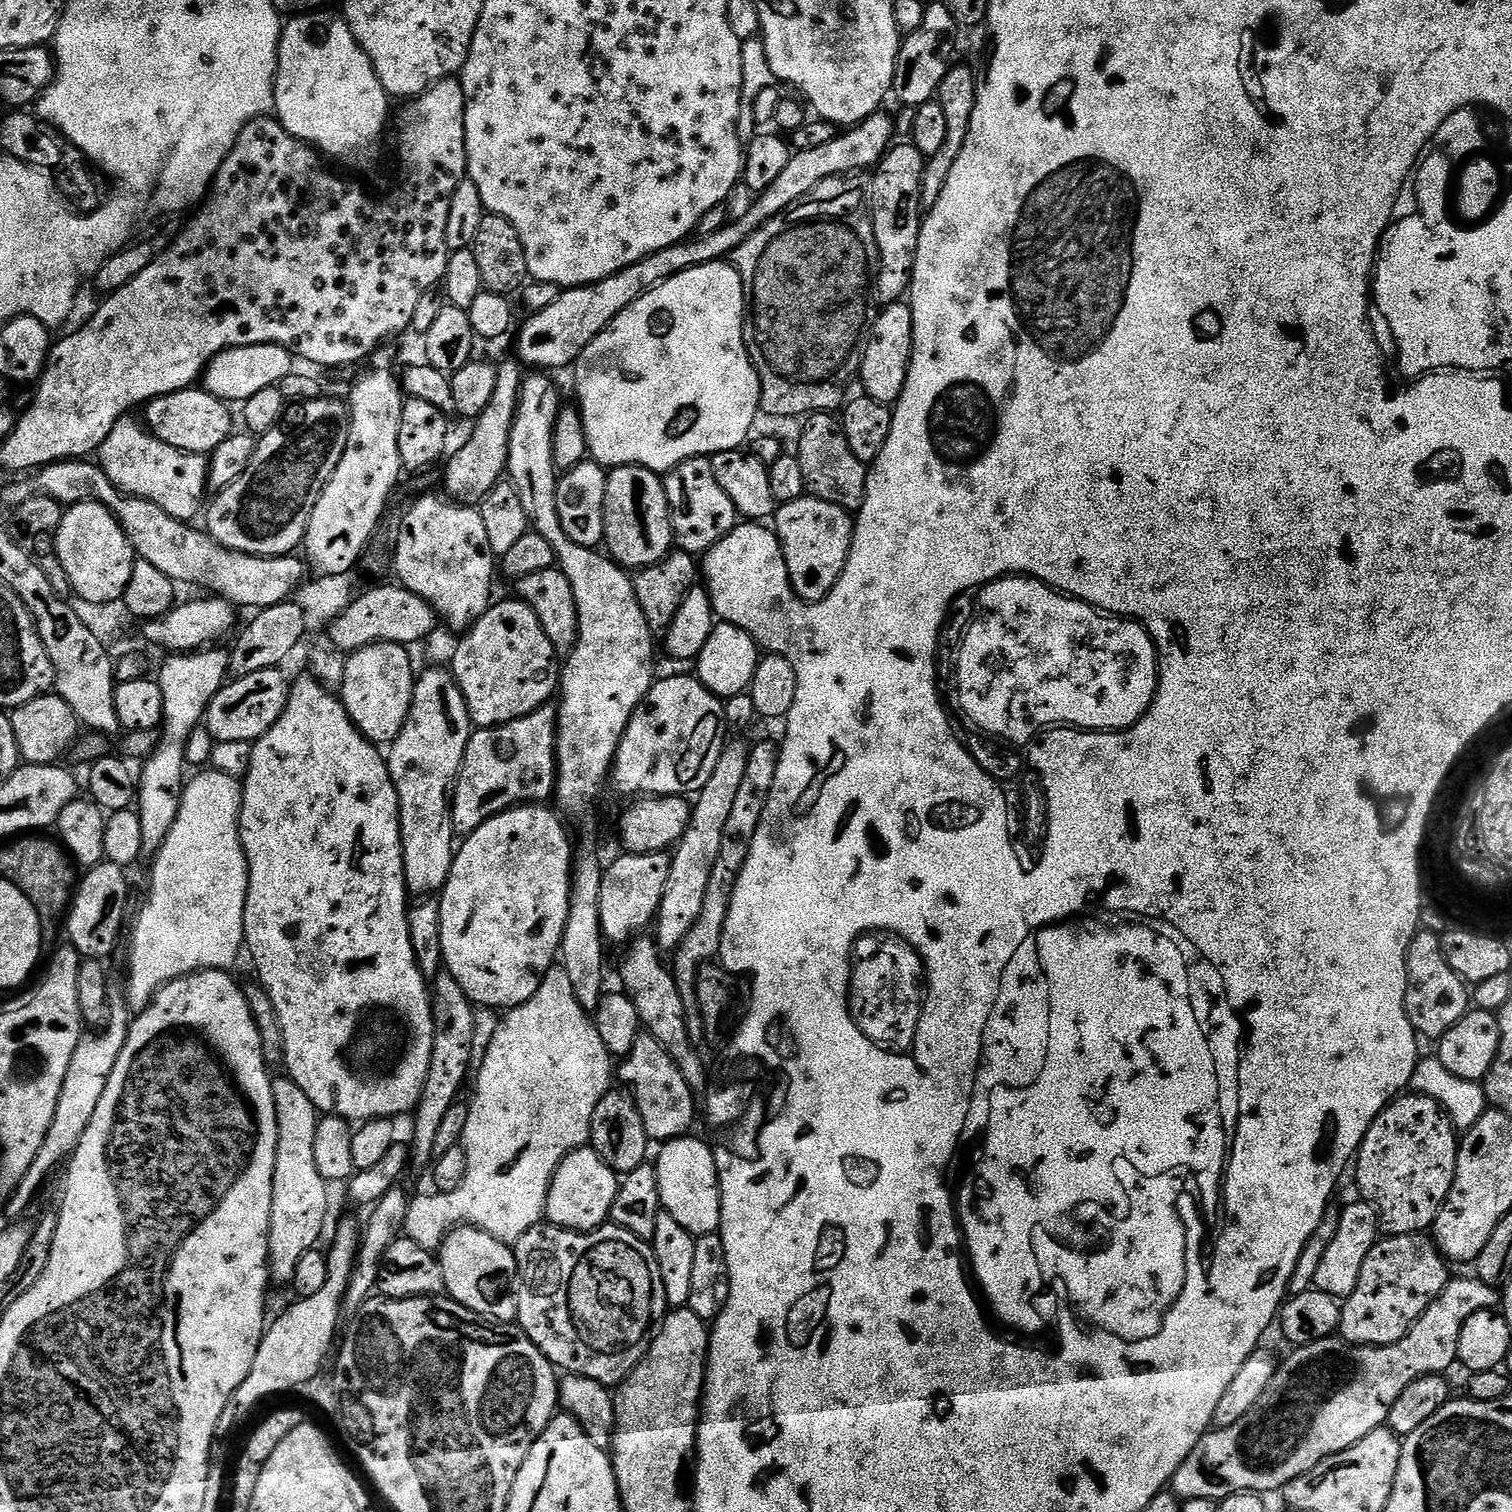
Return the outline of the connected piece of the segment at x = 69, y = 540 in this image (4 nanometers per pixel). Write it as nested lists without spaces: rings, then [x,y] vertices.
[[[86,502],[73,504],[65,511],[56,535],[56,553],[66,570],[73,593],[92,603],[115,604],[123,601],[137,555],[130,538],[106,506]]]

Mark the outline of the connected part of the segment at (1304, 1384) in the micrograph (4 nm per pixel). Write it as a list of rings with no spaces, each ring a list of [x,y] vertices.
[[[1471,1275],[1461,1280],[1449,1279],[1448,1285],[1438,1294],[1438,1298],[1418,1318],[1418,1322],[1397,1344],[1349,1344],[1343,1338],[1333,1338],[1322,1342],[1310,1342],[1310,1346],[1293,1347],[1285,1360],[1279,1361],[1270,1386],[1262,1390],[1262,1398],[1254,1402],[1254,1410],[1241,1418],[1234,1426],[1209,1430],[1190,1450],[1186,1462],[1178,1466],[1172,1476],[1171,1491],[1181,1501],[1190,1498],[1210,1498],[1217,1502],[1230,1494],[1239,1492],[1279,1493],[1291,1480],[1314,1470],[1318,1462],[1354,1446],[1366,1434],[1376,1428],[1385,1427],[1390,1406],[1398,1402],[1402,1390],[1423,1376],[1439,1376],[1447,1373],[1451,1364],[1457,1363],[1458,1338],[1466,1318],[1495,1309],[1498,1304],[1497,1289]]]

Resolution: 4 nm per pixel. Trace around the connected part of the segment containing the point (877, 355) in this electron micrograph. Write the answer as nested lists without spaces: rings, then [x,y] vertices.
[[[904,302],[885,304],[879,310],[881,312],[877,316],[875,313],[862,344],[862,355],[858,360],[858,381],[864,387],[861,388],[863,395],[892,406],[900,399],[906,386],[908,367],[912,361],[914,318],[911,307]]]

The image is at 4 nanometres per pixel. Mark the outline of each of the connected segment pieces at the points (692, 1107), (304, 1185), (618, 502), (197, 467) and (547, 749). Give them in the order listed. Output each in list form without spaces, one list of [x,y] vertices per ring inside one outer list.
[[[642,1034],[634,1042],[630,1054],[619,1061],[618,1080],[632,1093],[638,1106],[638,1114],[642,1114],[642,1126],[646,1126],[649,1141],[677,1140],[678,1137],[687,1136],[693,1131],[697,1097],[686,1082],[686,1078],[682,1078],[682,1070],[678,1070],[670,1054],[662,1050],[662,1046],[653,1036]]]
[[[287,1075],[273,1079],[274,1110],[278,1118],[278,1146],[274,1162],[274,1186],[272,1209],[268,1227],[268,1267],[271,1279],[284,1286],[291,1285],[294,1266],[306,1250],[317,1247],[316,1239],[324,1228],[328,1216],[329,1181],[318,1174],[318,1162],[314,1162],[314,1134],[318,1109],[302,1094],[302,1090]]]
[[[627,464],[608,472],[604,503],[606,552],[625,570],[639,570],[656,564],[673,551],[672,519],[663,479],[637,464]]]
[[[132,419],[117,420],[110,434],[106,434],[98,453],[100,469],[104,471],[106,478],[110,478],[110,482],[114,482],[119,492],[137,496],[146,502],[154,502],[154,506],[166,510],[170,518],[195,521],[199,512],[201,515],[202,505],[206,500],[208,456],[178,450],[153,436],[139,419]]]
[[[547,703],[517,720],[473,731],[460,763],[460,773],[456,775],[456,787],[452,790],[452,827],[457,833],[472,832],[489,817],[507,808],[544,802],[547,796],[549,799],[553,795],[556,787],[556,713],[557,709]]]

